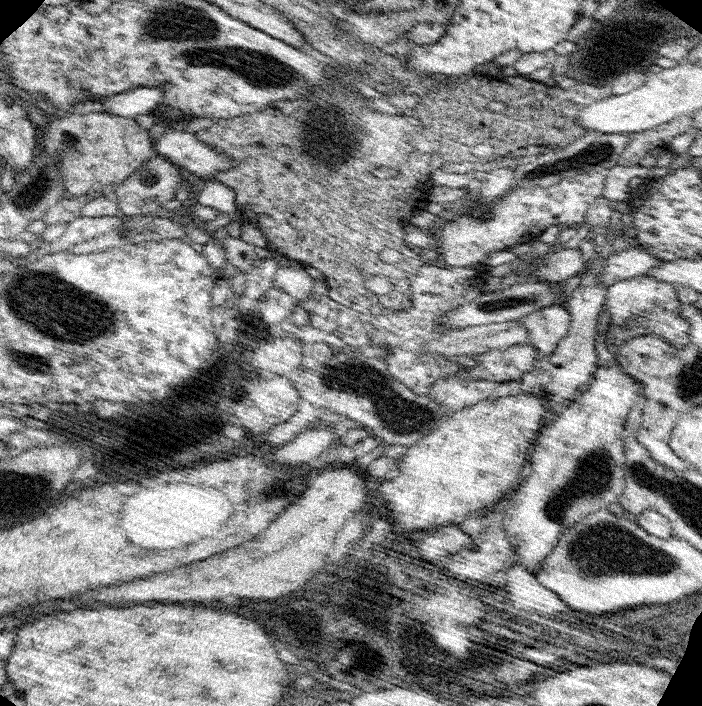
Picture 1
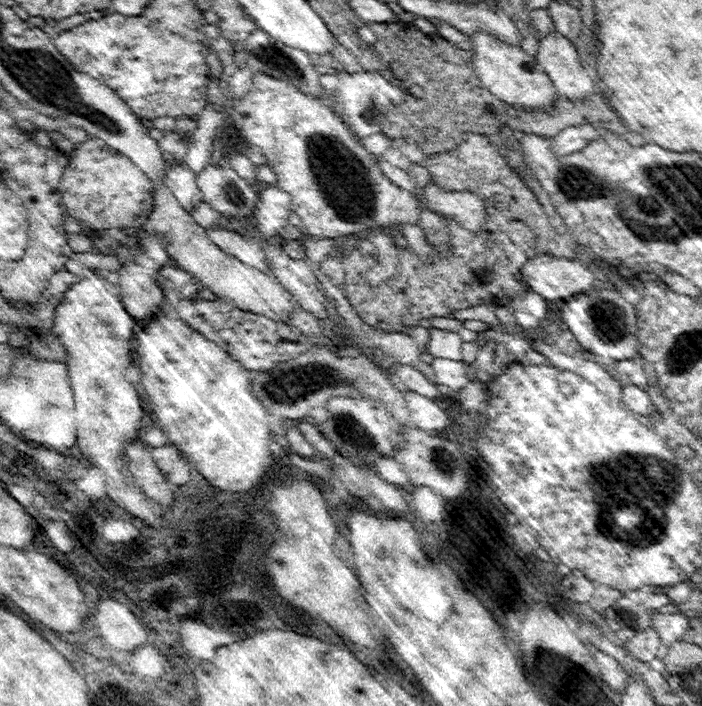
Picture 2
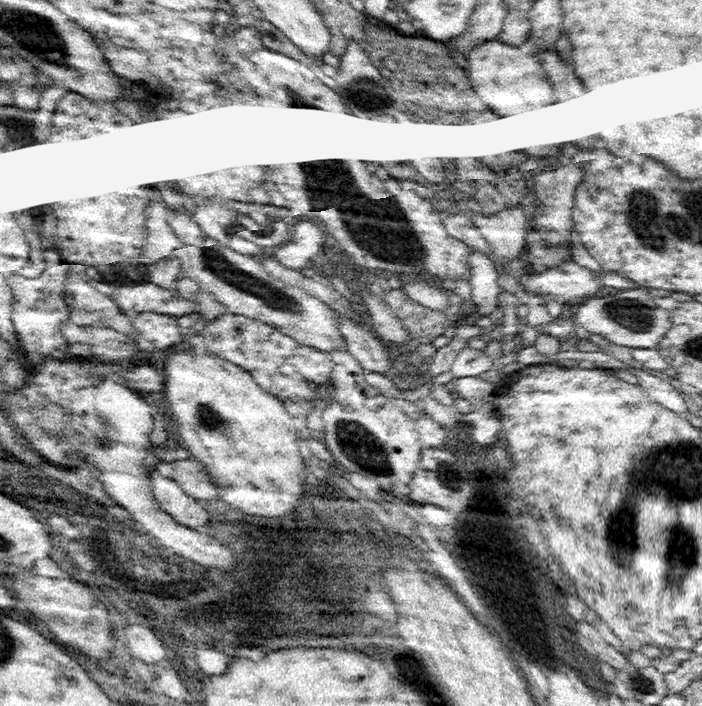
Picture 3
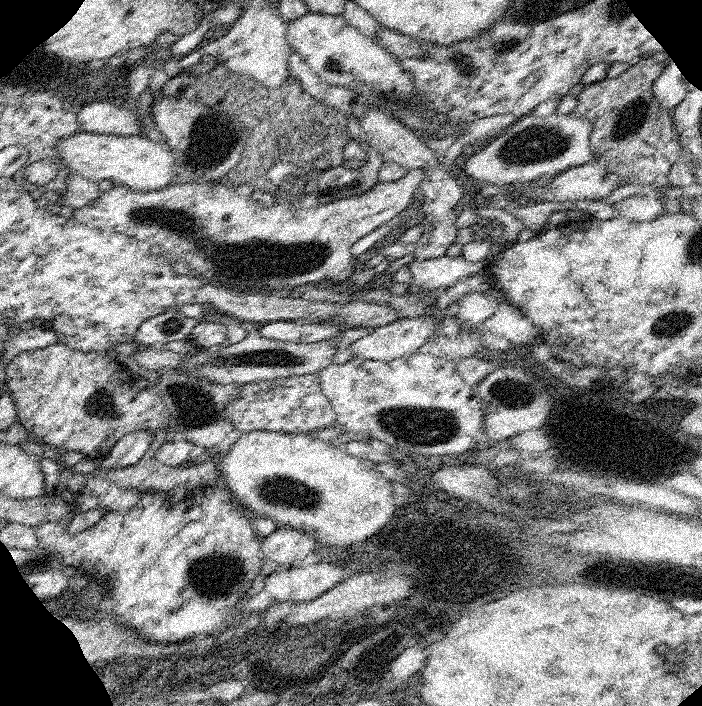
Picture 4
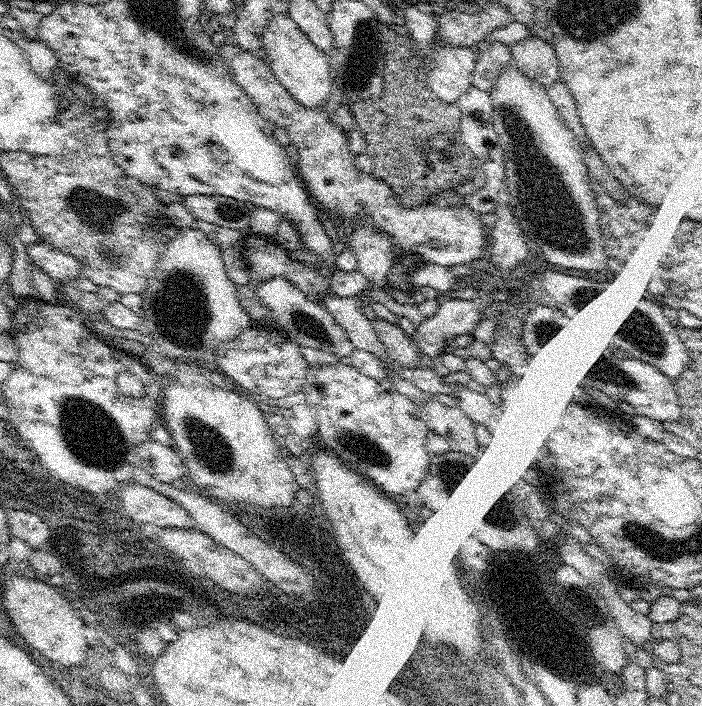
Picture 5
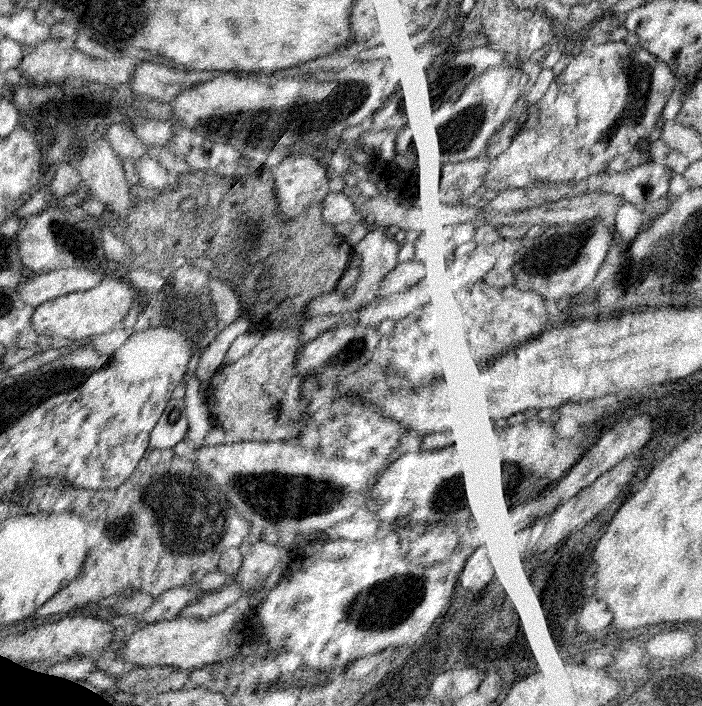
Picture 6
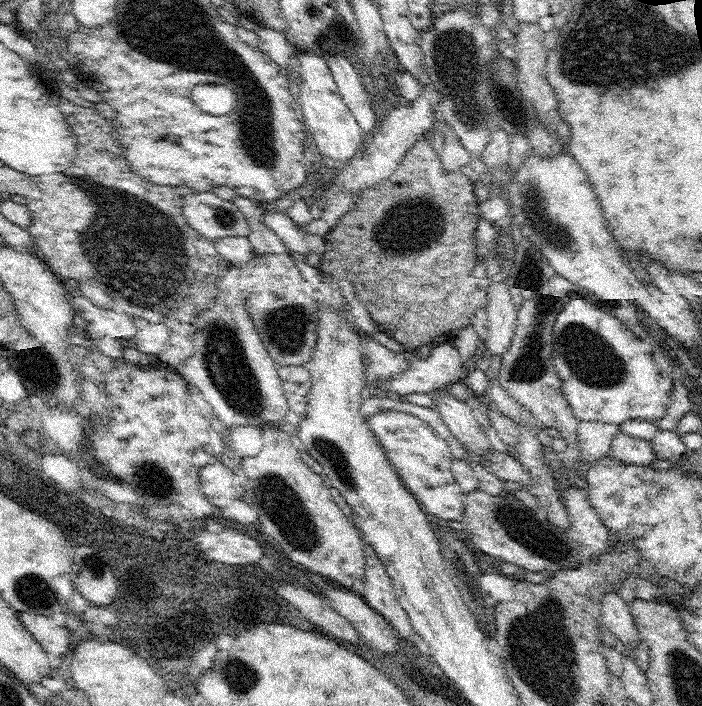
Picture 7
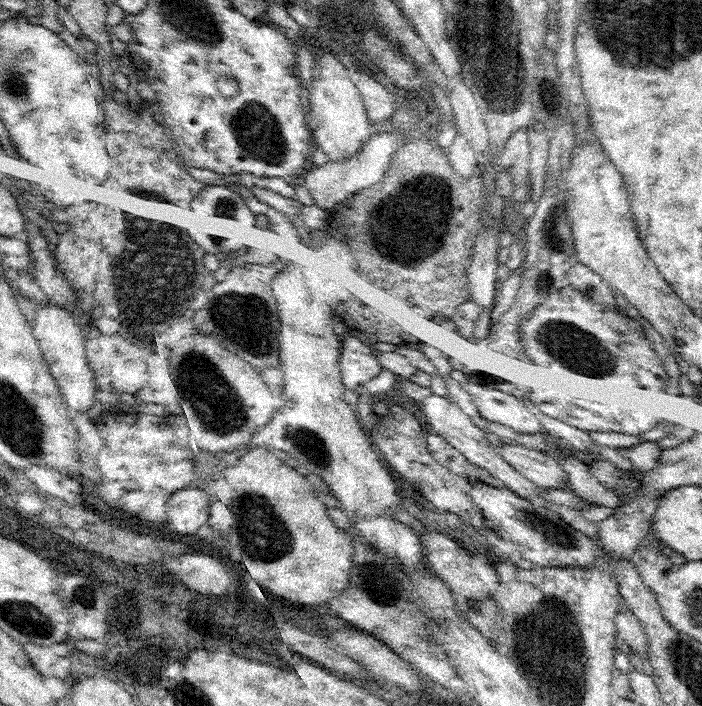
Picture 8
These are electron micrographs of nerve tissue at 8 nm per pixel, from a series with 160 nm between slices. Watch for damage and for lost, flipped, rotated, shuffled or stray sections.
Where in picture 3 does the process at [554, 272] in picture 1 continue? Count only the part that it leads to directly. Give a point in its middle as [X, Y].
[227, 225]

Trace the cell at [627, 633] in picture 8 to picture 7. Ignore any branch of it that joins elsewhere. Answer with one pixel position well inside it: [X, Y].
[615, 615]

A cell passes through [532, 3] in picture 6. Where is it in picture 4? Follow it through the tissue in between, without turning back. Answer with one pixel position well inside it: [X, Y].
[671, 87]

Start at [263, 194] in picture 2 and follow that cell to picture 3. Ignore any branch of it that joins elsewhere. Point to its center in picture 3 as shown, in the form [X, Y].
[295, 256]

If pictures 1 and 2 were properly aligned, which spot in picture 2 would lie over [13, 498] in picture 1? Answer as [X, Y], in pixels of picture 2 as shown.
[546, 658]

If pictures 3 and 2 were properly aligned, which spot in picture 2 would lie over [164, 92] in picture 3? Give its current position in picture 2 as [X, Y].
[173, 130]

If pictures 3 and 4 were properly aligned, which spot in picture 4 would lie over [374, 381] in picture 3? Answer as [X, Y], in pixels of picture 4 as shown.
[362, 358]

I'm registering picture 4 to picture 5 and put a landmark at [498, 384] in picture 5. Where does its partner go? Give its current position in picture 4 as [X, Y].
[509, 273]

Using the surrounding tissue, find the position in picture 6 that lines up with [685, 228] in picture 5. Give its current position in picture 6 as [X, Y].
[333, 28]

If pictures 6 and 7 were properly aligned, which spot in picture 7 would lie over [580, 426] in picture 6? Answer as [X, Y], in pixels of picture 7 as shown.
[350, 558]

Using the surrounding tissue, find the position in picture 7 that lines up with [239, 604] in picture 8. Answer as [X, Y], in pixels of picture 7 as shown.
[283, 580]

